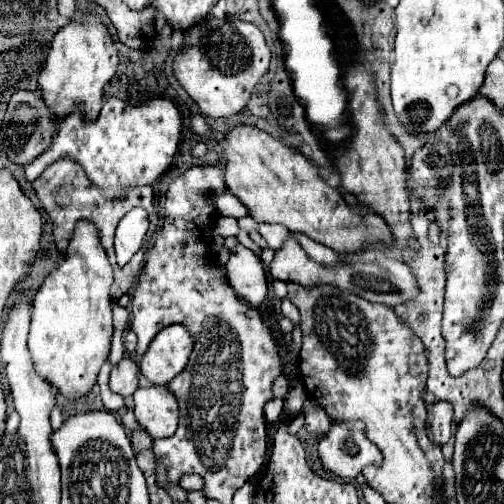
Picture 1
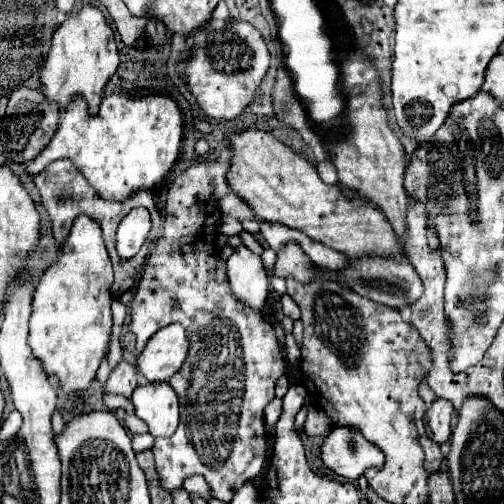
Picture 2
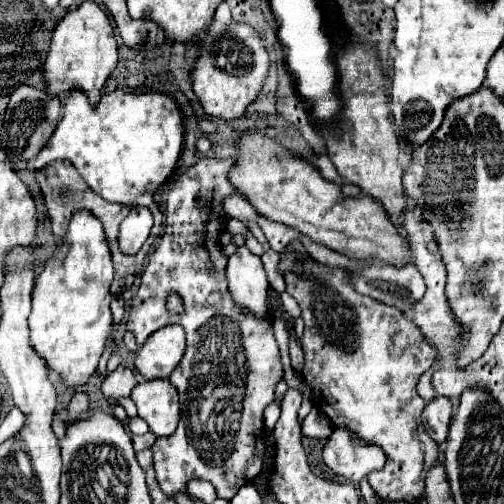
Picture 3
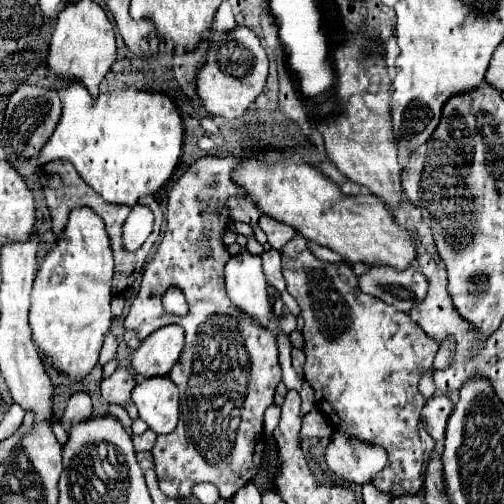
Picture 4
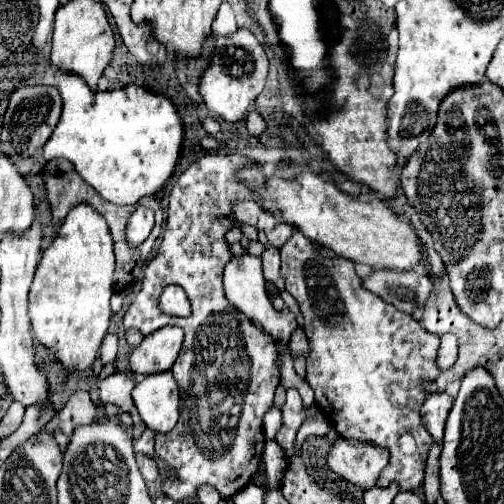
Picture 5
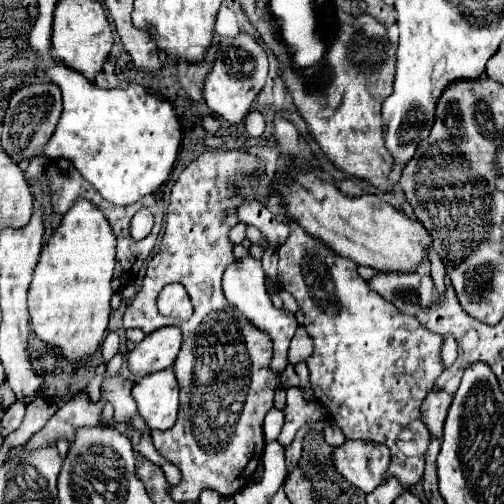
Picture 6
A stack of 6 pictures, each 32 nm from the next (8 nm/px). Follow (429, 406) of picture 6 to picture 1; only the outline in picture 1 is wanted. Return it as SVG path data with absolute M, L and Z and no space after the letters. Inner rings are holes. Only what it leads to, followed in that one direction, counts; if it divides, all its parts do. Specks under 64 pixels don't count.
M438 400L430 406L428 410L428 420L426 420L426 428L428 428L428 438L442 446L452 438L452 422L454 422L454 410L452 404Z

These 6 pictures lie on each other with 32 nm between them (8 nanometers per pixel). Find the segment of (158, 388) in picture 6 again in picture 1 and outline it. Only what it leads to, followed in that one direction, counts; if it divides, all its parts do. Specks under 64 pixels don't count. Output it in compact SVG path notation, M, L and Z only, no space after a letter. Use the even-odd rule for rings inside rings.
M148 386L134 392L134 416L152 438L168 438L178 426L176 396L168 386Z

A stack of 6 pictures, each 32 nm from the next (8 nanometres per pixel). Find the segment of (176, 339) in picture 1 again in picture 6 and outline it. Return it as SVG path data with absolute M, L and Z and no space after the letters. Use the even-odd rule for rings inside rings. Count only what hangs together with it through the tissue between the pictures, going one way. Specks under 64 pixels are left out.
M164 326L148 334L128 352L128 370L134 376L146 376L170 368L180 352L182 334L176 326Z

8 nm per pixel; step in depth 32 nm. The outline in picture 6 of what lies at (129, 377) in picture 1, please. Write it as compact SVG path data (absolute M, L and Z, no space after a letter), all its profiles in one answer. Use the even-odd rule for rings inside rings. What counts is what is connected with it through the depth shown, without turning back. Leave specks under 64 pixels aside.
M124 376L108 378L102 384L102 398L112 402L114 406L114 422L120 426L126 426L136 414L138 414L138 404L130 394L132 382Z

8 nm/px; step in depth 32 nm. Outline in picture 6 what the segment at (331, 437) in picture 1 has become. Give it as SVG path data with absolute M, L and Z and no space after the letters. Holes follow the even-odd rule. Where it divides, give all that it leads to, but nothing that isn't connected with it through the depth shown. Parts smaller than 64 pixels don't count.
M346 440L334 450L334 468L362 492L372 492L384 480L390 464L390 450L368 440Z

